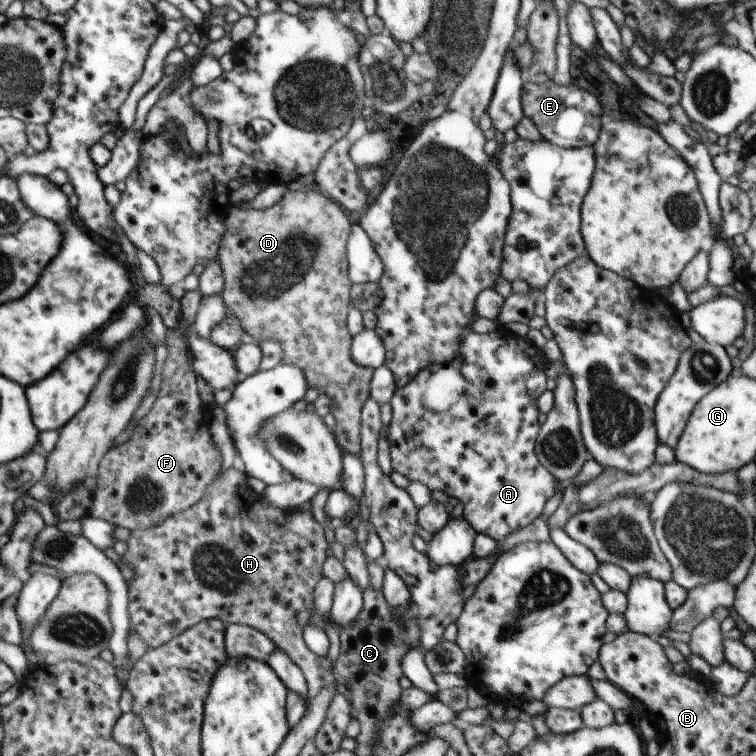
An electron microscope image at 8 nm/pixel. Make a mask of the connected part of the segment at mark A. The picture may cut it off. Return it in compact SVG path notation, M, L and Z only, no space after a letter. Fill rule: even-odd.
M499 330L489 333L468 331L461 340L460 352L448 364L435 364L421 370L408 386L396 389L389 402L392 420L389 424L392 468L411 482L418 481L431 492L445 492L464 504L463 518L478 533L487 534L502 542L514 530L524 528L542 517L544 504L556 493L551 472L540 462L536 454L536 439L541 425L538 424L538 398L546 391L546 369L550 361L543 351L528 340ZM438 372L458 372L464 378L464 394L460 402L448 402L446 410L434 412L424 404L430 390L430 376Z

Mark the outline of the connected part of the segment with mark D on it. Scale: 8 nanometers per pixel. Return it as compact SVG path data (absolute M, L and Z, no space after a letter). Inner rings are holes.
M315 187L300 189L297 191L287 189L284 196L274 203L272 206L256 210L253 208L238 208L233 206L230 214L227 216L227 232L225 234L224 243L217 256L216 260L223 267L223 276L226 278L226 286L222 291L222 298L224 304L232 310L233 315L240 320L244 331L252 336L254 342L259 344L264 340L278 340L283 344L284 356L282 356L283 364L294 364L302 369L308 389L318 389L319 394L323 393L330 398L330 413L336 420L336 427L333 432L340 448L348 454L360 456L361 451L361 412L366 400L369 396L370 381L372 380L374 369L370 367L358 366L354 364L352 356L350 356L352 336L348 332L347 318L352 306L350 300L350 288L352 283L348 276L348 263L347 263L347 240L352 230L348 213L343 210L343 207L330 197L324 195L320 190Z

